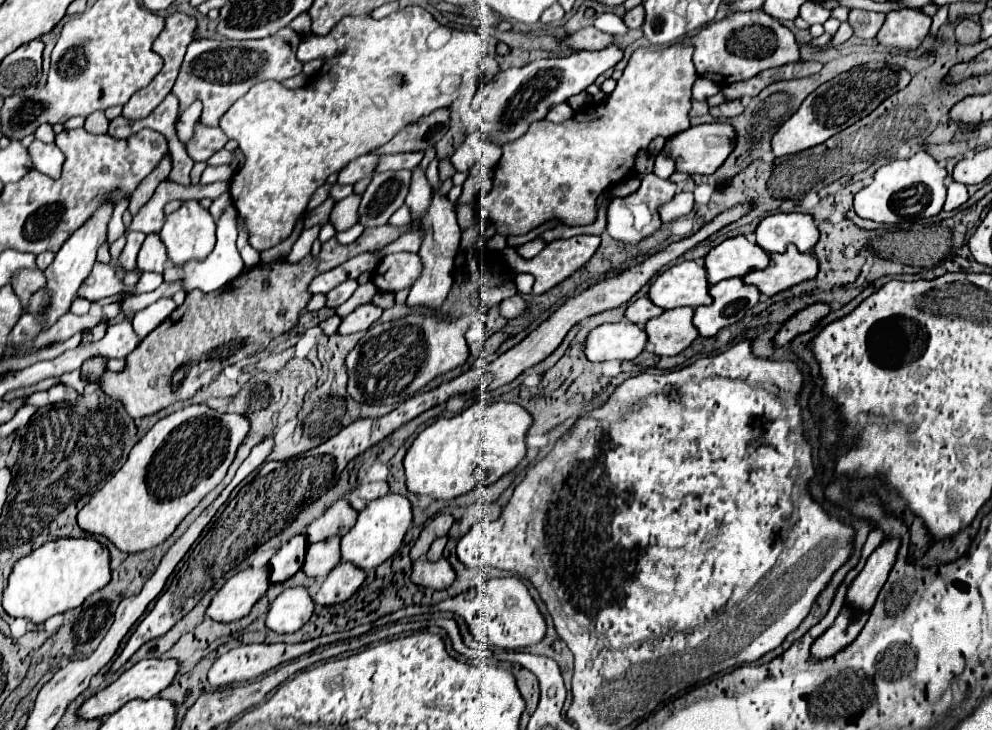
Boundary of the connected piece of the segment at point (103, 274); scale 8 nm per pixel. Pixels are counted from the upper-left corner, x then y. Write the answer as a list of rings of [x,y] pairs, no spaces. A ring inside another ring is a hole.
[[[95,263],[93,271],[89,273],[89,277],[81,283],[77,297],[89,299],[89,301],[99,301],[103,297],[111,297],[115,293],[121,291],[121,281],[117,279],[115,271],[111,265],[103,265],[103,263]]]

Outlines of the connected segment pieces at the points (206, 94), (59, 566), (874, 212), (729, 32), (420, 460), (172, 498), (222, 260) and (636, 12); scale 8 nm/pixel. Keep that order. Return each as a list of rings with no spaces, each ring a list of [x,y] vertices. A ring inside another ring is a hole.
[[[285,27],[271,37],[253,41],[231,41],[231,39],[193,41],[187,47],[187,55],[183,59],[177,83],[173,87],[173,93],[179,97],[179,109],[185,111],[195,99],[201,99],[203,103],[201,121],[209,127],[217,127],[221,115],[255,83],[265,79],[285,81],[301,73],[303,63],[297,61],[295,57],[299,43],[301,35],[297,35],[291,27]]]
[[[57,539],[43,543],[15,563],[3,589],[3,609],[9,617],[25,617],[33,623],[79,607],[91,593],[103,589],[111,579],[109,551],[95,539]]]
[[[919,151],[907,161],[889,161],[881,169],[877,169],[873,183],[861,189],[855,199],[855,213],[863,219],[871,219],[877,223],[901,223],[911,217],[935,217],[941,209],[953,211],[959,209],[963,203],[967,203],[967,187],[961,183],[949,183],[947,187],[947,199],[945,199],[945,177],[947,171],[937,165],[937,161],[925,153]],[[945,203],[945,207],[943,207]]]
[[[765,11],[731,13],[721,21],[713,21],[695,33],[689,43],[693,45],[693,65],[701,77],[713,79],[719,85],[731,85],[735,81],[751,79],[763,69],[781,67],[789,61],[799,61],[799,47],[793,33],[767,15]]]
[[[475,403],[453,417],[439,417],[425,427],[403,457],[405,485],[415,495],[453,499],[479,483],[495,483],[525,457],[525,435],[533,417],[517,403]]]
[[[191,405],[157,421],[147,435],[131,449],[125,465],[89,499],[79,511],[77,523],[85,533],[107,537],[123,553],[139,553],[163,543],[191,509],[225,477],[235,451],[247,435],[249,421],[241,415],[223,417],[207,405]]]
[[[227,207],[223,211],[223,215],[217,221],[217,243],[215,249],[203,259],[203,261],[191,261],[191,263],[183,263],[183,267],[175,267],[175,265],[167,265],[163,271],[163,281],[165,283],[181,283],[183,289],[189,293],[193,289],[201,289],[205,293],[211,293],[223,285],[227,285],[231,279],[235,279],[241,271],[243,271],[243,259],[235,247],[237,241],[237,223],[235,223],[235,207]]]
[[[639,5],[639,7],[633,7],[633,9],[625,11],[625,15],[623,15],[623,23],[625,23],[629,29],[641,29],[641,25],[643,25],[643,17],[645,17],[645,13],[643,13],[643,7]]]

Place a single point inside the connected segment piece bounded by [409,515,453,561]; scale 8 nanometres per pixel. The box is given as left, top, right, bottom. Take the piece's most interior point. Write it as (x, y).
(438, 526)

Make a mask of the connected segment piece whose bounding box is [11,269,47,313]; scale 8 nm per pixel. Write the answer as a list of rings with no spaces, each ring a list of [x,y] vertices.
[[[23,269],[23,271],[15,271],[13,279],[11,279],[11,287],[15,291],[15,295],[19,297],[21,301],[21,307],[23,307],[23,313],[27,311],[29,307],[29,299],[35,291],[43,289],[45,287],[45,275],[43,271],[39,269]]]

